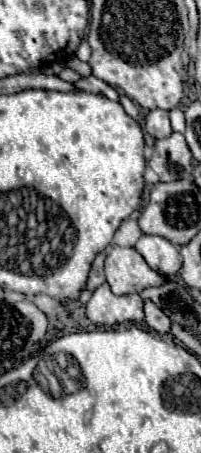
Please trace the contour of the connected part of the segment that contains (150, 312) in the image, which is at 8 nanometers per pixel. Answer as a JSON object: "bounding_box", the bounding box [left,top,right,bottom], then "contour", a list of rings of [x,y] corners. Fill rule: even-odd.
{"bounding_box":[144,299,170,333],"contour":[[[148,299],[146,303],[144,303],[144,313],[146,313],[146,325],[150,327],[150,329],[154,329],[154,331],[158,331],[158,333],[168,333],[170,331],[170,319]]]}

